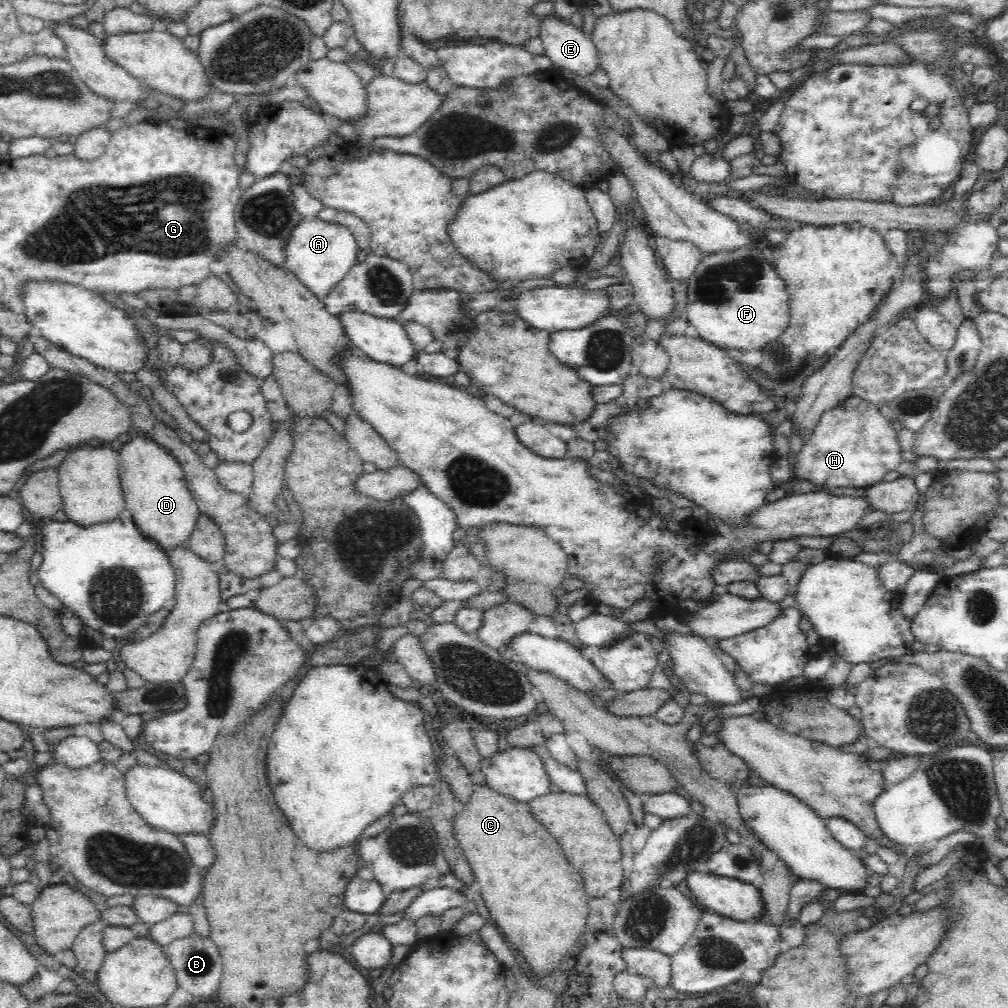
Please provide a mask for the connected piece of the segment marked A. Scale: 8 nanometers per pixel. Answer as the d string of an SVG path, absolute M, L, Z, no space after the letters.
M298 219L298 226L294 226L292 234L284 246L285 266L306 285L319 299L326 298L330 290L338 284L354 266L358 243L350 229L345 226L324 222L320 219Z

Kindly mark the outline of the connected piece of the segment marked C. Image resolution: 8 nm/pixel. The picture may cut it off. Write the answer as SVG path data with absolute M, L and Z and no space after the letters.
M487 784L474 786L469 799L468 804L459 806L458 811L454 815L453 832L455 833L460 848L462 848L464 855L466 855L466 858L469 860L468 863L470 863L475 879L478 880L478 884L481 886L481 895L486 908L488 908L491 914L491 922L497 925L510 947L517 952L519 957L526 960L528 967L532 969L534 974L538 974L538 976L550 974L552 970L557 968L562 957L576 946L577 940L585 929L588 906L586 906L586 894L584 894L584 886L582 886L583 878L572 868L572 864L564 858L562 848L560 848L558 842L552 838L552 834L548 832L548 829L546 829L540 821L536 820L528 803L516 802L514 798L494 791L494 789L490 788Z

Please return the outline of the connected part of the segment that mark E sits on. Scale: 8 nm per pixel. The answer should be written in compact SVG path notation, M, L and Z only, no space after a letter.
M552 12L546 15L539 26L538 37L544 44L545 56L553 62L555 68L568 70L583 78L589 78L594 70L600 68L600 54L591 37L585 34L582 29L574 27L569 20L556 17Z

